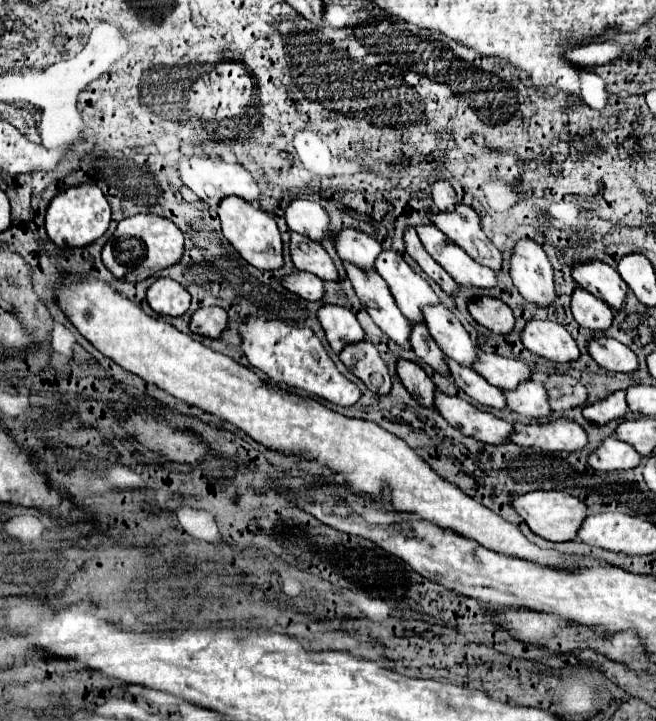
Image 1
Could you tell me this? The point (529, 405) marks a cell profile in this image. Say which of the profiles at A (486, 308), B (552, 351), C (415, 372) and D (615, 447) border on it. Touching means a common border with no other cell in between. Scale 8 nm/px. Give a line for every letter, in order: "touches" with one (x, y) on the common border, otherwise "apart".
A: apart
B: apart
C: apart
D: apart

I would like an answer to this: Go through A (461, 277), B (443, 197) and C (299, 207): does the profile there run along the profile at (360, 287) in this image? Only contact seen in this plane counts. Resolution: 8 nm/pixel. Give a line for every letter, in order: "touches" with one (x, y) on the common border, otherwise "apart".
A: apart
B: apart
C: apart

